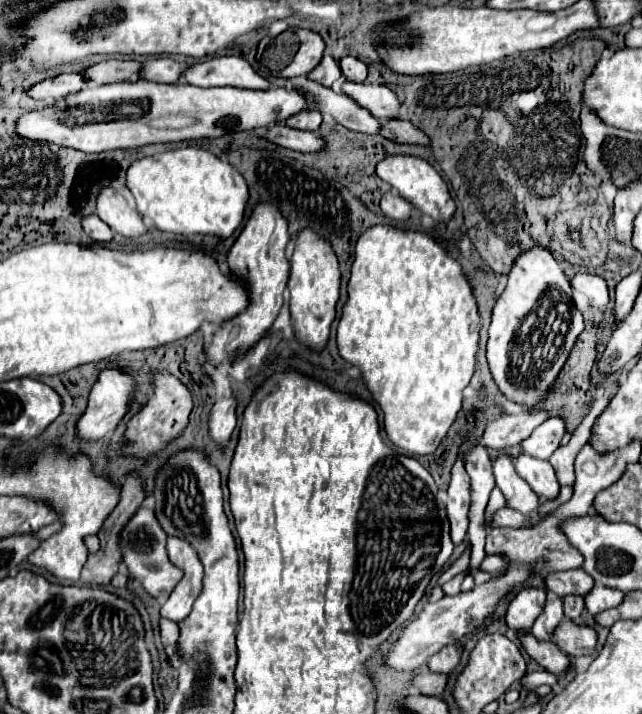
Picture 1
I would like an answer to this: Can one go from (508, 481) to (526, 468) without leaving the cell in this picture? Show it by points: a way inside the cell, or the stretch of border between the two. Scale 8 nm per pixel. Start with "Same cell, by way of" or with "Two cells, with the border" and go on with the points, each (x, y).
Two cells, with the border (513, 465), (516, 473), (528, 483), (543, 504)

